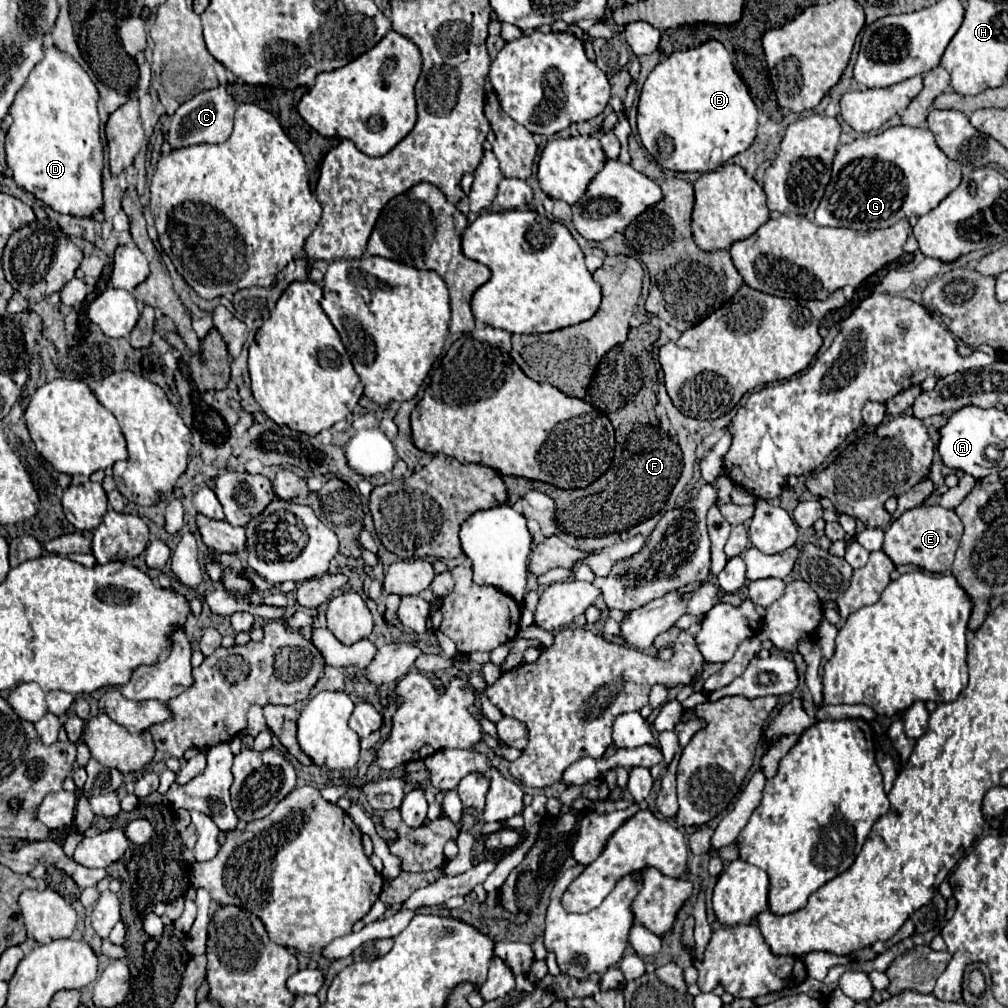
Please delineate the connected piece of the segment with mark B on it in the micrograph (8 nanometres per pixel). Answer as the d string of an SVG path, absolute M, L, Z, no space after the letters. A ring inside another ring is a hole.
M720 41L672 53L648 75L638 101L638 135L652 159L670 171L708 173L746 151L756 137L758 109Z

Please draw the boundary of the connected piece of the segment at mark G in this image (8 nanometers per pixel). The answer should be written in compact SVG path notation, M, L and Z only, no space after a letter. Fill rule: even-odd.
M890 127L878 135L856 139L842 145L832 163L832 179L826 193L816 209L814 223L820 227L848 227L848 229L884 229L896 225L900 219L912 215L920 217L932 211L950 191L954 191L962 181L960 163L944 157L938 149L932 133L920 127Z

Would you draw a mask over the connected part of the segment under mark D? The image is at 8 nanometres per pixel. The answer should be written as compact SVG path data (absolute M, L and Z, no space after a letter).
M48 47L44 59L36 63L24 87L16 93L10 107L12 125L6 133L6 165L12 169L12 179L18 187L30 191L36 199L46 203L58 213L88 217L102 207L102 143L100 143L100 119L96 111L98 89L88 73L74 61L72 55Z

